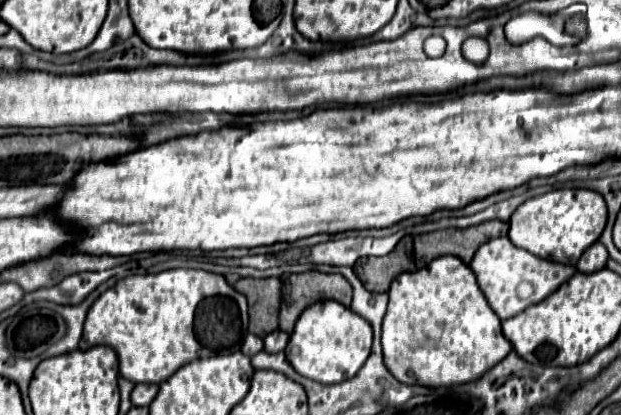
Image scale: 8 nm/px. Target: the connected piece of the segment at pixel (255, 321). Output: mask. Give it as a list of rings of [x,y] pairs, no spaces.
[[[243,277],[233,285],[249,301],[249,333],[265,337],[279,327],[281,279]]]

